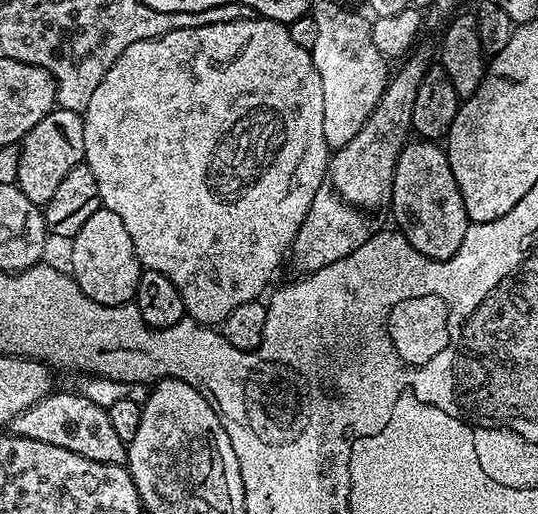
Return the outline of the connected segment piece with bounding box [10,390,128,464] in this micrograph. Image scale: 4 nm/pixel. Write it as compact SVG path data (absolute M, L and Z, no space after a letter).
M76 390L53 391L51 396L34 402L30 410L22 410L22 414L15 416L10 428L15 435L62 446L62 450L89 456L94 462L124 464L128 458L127 443L114 431L108 409L98 406L98 402L90 402L90 398L81 396Z

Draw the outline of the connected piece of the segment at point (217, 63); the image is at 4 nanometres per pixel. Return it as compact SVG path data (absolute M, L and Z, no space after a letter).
M263 18L235 20L234 22L207 24L197 28L183 28L182 30L174 30L170 34L162 34L158 38L146 38L142 42L134 42L134 46L126 46L126 50L122 50L122 54L118 54L114 66L110 66L110 70L106 70L102 82L98 82L98 90L94 90L94 95L90 97L90 102L82 115L84 118L84 137L86 138L84 163L90 166L90 170L94 170L94 179L98 181L98 194L100 195L101 205L114 210L114 214L118 214L118 218L122 218L122 222L126 225L126 230L130 233L130 242L134 242L134 252L141 265L147 270L158 270L160 274L166 274L178 286L178 290L182 294L185 313L198 324L216 326L228 317L230 310L242 306L242 302L250 302L257 299L261 295L259 292L271 282L272 275L276 272L276 267L283 260L285 263L294 238L310 210L310 202L314 202L314 194L318 190L318 186L322 186L324 175L328 169L328 157L330 155L326 134L322 130L322 78L318 78L318 70L312 61L311 51L298 46L298 42L294 42L294 38L290 38L288 25Z

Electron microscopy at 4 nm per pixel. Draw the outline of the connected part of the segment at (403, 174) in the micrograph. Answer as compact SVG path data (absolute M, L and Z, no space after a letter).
M416 138L404 145L394 170L390 216L410 246L431 260L448 260L462 246L470 221L447 151L439 143Z

